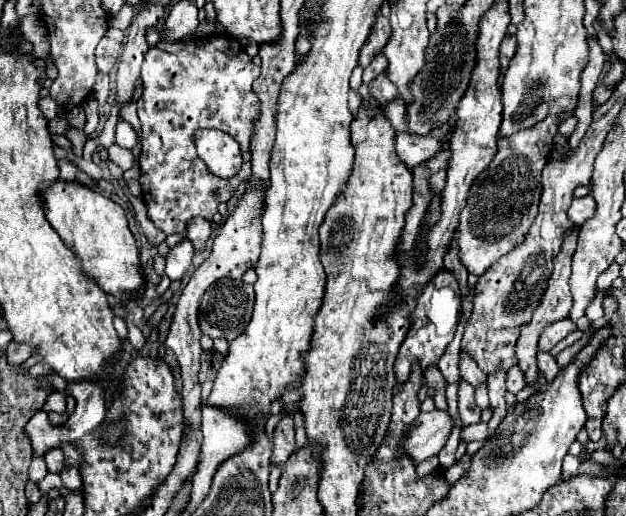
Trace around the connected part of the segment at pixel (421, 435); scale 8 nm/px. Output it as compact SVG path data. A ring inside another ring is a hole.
M448 410L422 412L418 420L412 424L408 436L402 442L402 450L416 462L422 462L434 454L438 454L448 442L456 422L448 414Z

